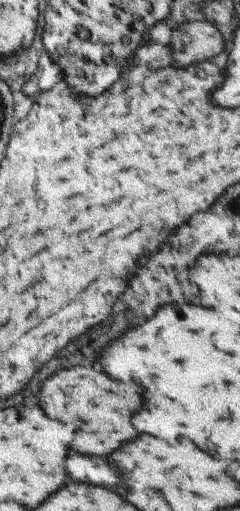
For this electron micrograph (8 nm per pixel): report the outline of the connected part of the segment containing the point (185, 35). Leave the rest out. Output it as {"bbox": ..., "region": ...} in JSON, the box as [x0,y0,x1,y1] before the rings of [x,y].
{"bbox":[170,22,224,66],"region":[[[182,22],[172,29],[170,50],[176,65],[186,66],[194,62],[208,60],[224,51],[224,37],[210,22]]]}

